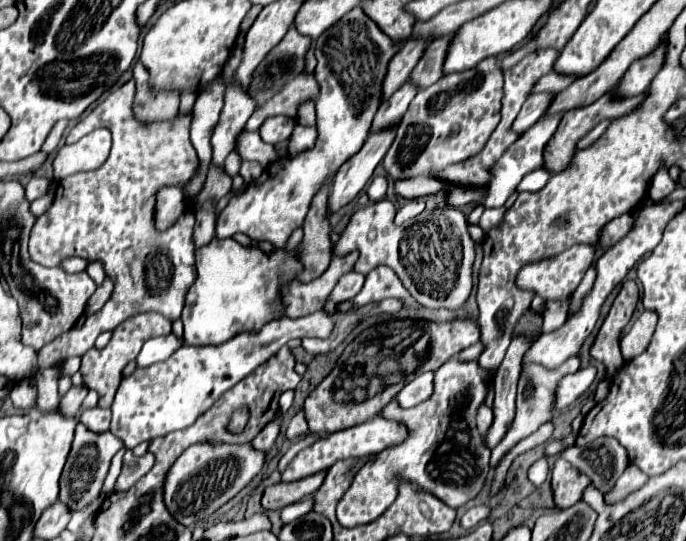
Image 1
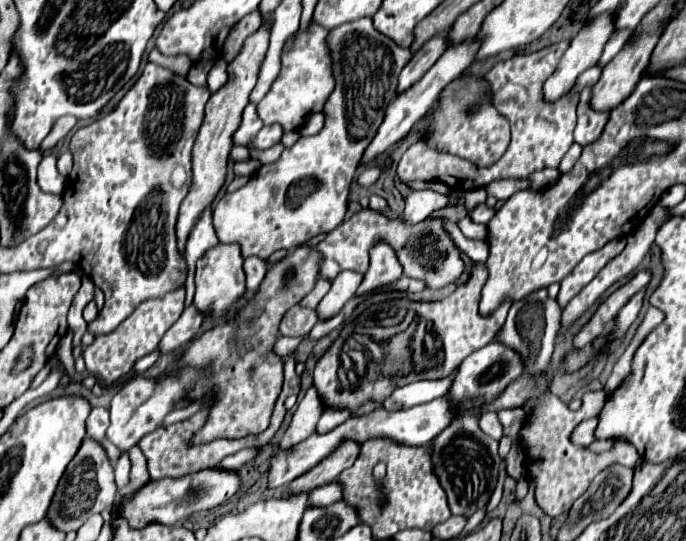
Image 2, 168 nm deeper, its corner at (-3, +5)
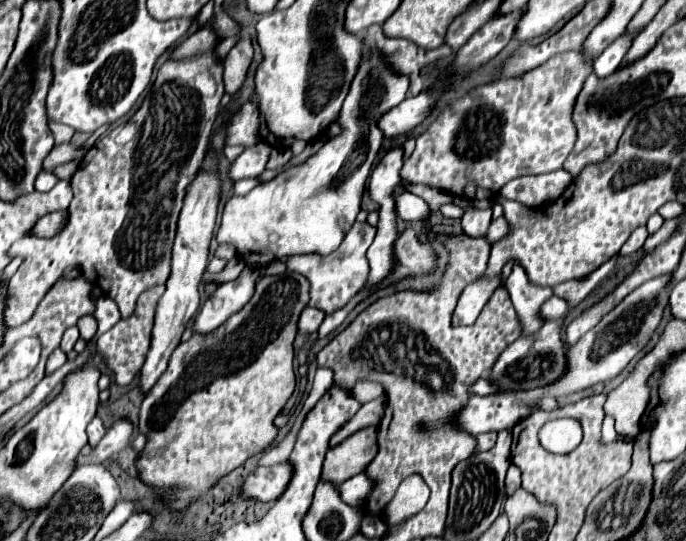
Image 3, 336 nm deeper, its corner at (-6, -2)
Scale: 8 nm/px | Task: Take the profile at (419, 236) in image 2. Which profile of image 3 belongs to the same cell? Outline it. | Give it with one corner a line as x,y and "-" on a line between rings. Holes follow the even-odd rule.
355,222
347,232
347,236
343,238
341,246
329,256
293,256
285,262
287,272
297,272
309,280
309,296
311,296
309,306
319,308
323,312
333,312
345,306
359,290
363,290
370,271
366,252
375,234
376,228
369,226
367,222
363,224

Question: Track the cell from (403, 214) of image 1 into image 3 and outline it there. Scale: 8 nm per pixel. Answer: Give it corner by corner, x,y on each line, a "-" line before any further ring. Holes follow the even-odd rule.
399,192
395,196
395,214
405,222
421,222
427,216
427,204
409,192

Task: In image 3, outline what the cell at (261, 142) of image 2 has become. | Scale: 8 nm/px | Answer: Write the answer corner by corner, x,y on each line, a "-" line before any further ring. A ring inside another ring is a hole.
257,142
251,148
245,148
245,152
231,164
229,168
229,178
233,182
239,182
243,178
255,178
265,170
265,164
269,160
269,144

